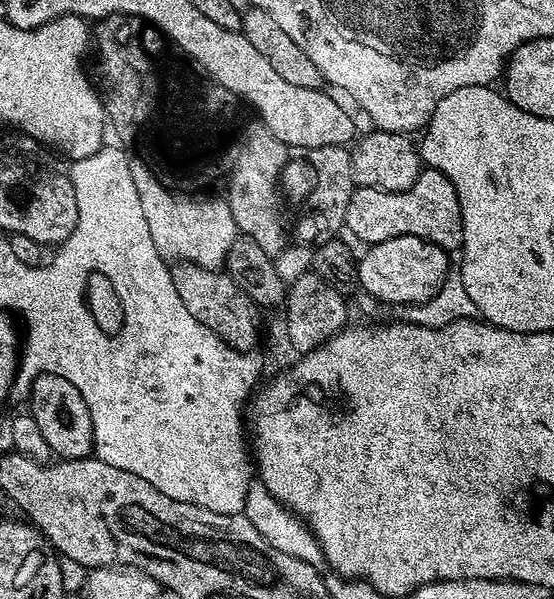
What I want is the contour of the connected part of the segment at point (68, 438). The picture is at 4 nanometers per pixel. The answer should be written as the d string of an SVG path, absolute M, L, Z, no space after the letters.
M42 373L35 379L31 387L31 407L29 413L41 425L41 433L45 441L49 441L49 449L60 460L85 459L95 450L93 441L93 421L89 409L85 405L85 397L77 389L77 385L69 385L65 377L57 377L50 373Z

